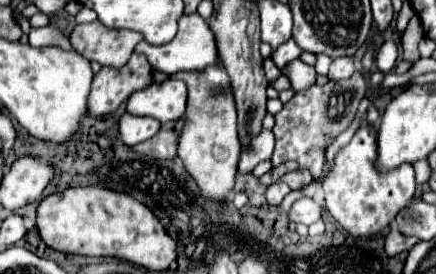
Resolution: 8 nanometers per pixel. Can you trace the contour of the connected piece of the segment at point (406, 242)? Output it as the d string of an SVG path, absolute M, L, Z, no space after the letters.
M393 227L393 229L387 233L387 239L385 239L385 251L387 251L389 255L397 255L397 253L401 253L401 251L411 249L415 243L417 243L415 237L405 237L403 233L399 233L399 229Z

